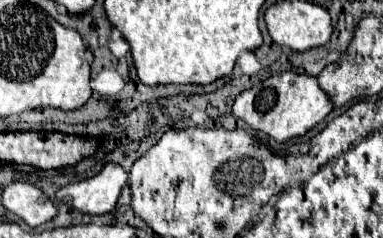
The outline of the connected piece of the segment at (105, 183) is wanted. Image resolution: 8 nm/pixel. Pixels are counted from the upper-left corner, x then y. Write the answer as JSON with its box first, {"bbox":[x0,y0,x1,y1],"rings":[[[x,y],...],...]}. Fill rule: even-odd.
{"bbox":[57,164,127,214],"rings":[[[107,164],[97,176],[63,186],[57,192],[57,198],[61,200],[67,196],[71,206],[85,214],[107,214],[115,208],[125,182],[127,172],[119,164]]]}

